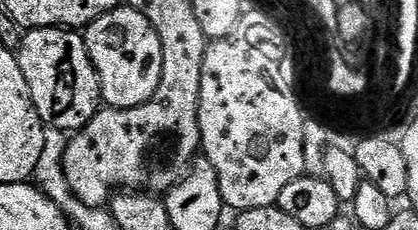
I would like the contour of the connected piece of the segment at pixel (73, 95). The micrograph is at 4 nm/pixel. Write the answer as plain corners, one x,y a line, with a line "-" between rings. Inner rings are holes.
70,27
27,29
22,34
16,56
24,79
28,79
28,91
32,91
32,103
43,125
63,131
80,131
98,114
102,88
81,32

